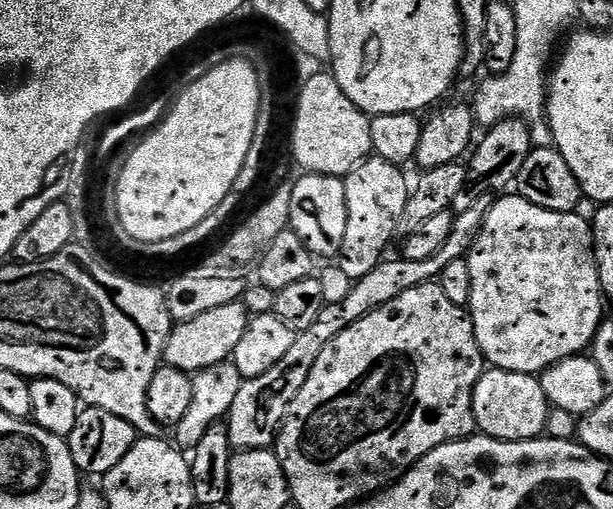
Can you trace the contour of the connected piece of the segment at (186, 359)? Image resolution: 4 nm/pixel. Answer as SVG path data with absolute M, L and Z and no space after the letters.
M238 301L222 304L222 308L213 308L211 312L202 312L194 316L194 320L175 323L166 340L164 362L185 370L187 374L195 375L214 364L229 361L234 348L238 348L238 340L242 340L242 332L246 332L249 317L243 301Z

